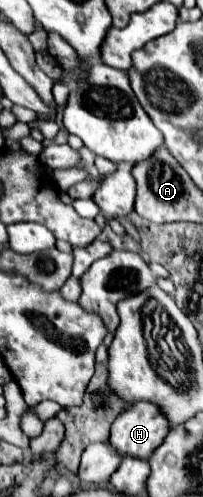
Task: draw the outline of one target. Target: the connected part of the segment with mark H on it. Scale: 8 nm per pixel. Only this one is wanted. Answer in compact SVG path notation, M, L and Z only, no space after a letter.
M134 402L114 420L108 442L122 456L148 458L168 432L170 424L154 402Z

